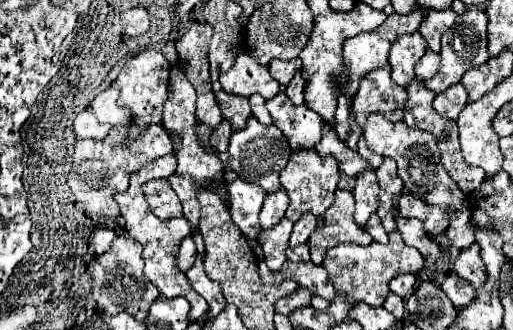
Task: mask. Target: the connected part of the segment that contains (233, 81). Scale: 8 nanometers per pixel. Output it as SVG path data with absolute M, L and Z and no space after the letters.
M240 54L234 62L234 66L220 74L220 84L226 92L250 98L254 92L258 92L260 96L274 98L282 86L270 76L266 66L260 66L254 62L252 56L248 54Z

